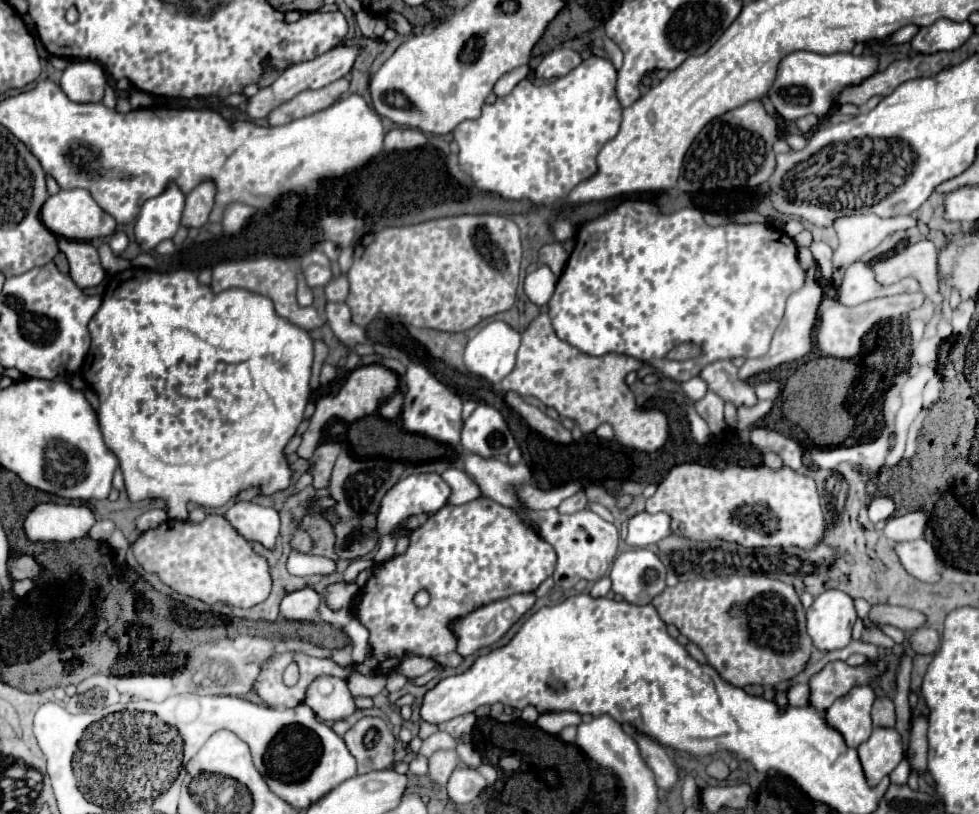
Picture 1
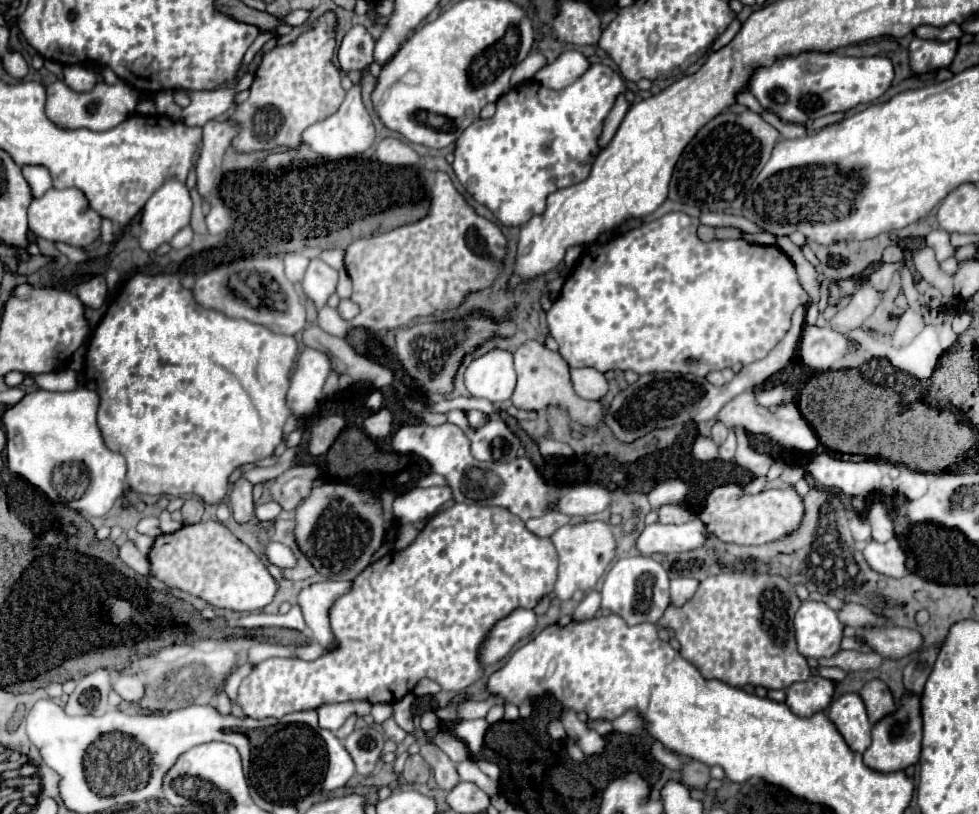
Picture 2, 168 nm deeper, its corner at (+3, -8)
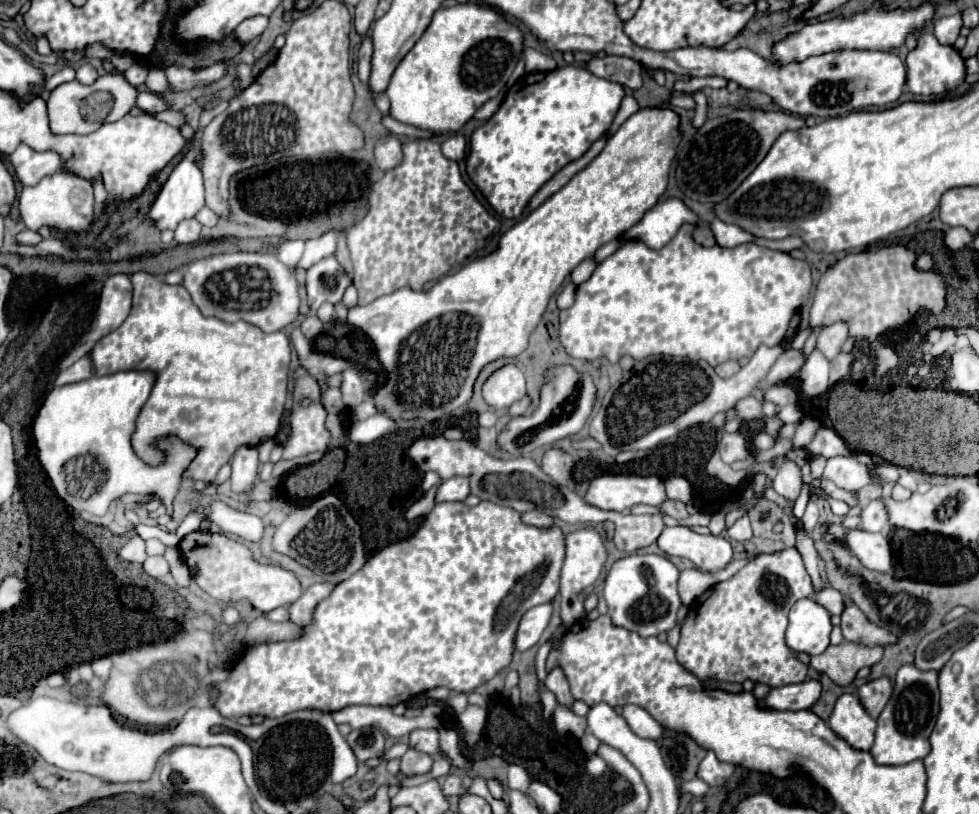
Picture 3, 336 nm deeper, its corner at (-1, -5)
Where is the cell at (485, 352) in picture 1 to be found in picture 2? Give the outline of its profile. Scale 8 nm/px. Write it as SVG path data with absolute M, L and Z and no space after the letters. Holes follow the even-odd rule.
M492 350L474 360L466 370L466 388L476 398L490 402L504 402L512 396L516 386L516 372L512 354L506 350Z

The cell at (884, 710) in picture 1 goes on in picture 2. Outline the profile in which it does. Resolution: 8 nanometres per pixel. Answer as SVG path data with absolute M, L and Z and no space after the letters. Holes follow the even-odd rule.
M870 680L862 686L860 696L866 704L868 710L868 718L872 724L876 724L880 718L884 718L886 714L894 712L894 700L892 694L888 690L888 686L882 680Z

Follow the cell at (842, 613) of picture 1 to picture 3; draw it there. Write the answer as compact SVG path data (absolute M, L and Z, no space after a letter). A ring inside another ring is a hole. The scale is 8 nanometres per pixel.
M800 599L790 609L786 643L796 653L820 655L830 645L830 613L814 599Z

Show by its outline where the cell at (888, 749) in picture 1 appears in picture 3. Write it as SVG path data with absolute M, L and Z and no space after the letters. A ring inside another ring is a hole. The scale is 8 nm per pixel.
M904 665L894 683L894 693L878 717L876 741L870 749L878 765L906 765L924 759L930 753L930 733L938 713L938 671L920 671L914 665Z

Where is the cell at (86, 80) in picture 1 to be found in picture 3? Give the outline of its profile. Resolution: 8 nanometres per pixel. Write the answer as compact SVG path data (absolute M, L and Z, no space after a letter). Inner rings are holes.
M84 63L84 65L80 65L80 67L76 69L76 79L78 79L82 85L92 85L92 83L98 79L98 73L96 73L96 69L94 69L92 65Z

